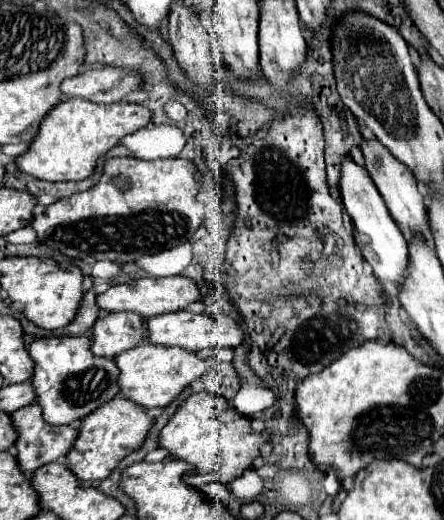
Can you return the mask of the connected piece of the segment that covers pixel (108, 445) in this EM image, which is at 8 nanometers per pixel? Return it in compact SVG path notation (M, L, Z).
M116 396L114 400L100 406L82 420L78 440L72 452L66 456L70 470L84 482L100 482L108 478L112 470L124 460L124 456L128 456L144 444L152 426L154 418L146 414L144 406L136 406L134 402L128 402L124 396Z

